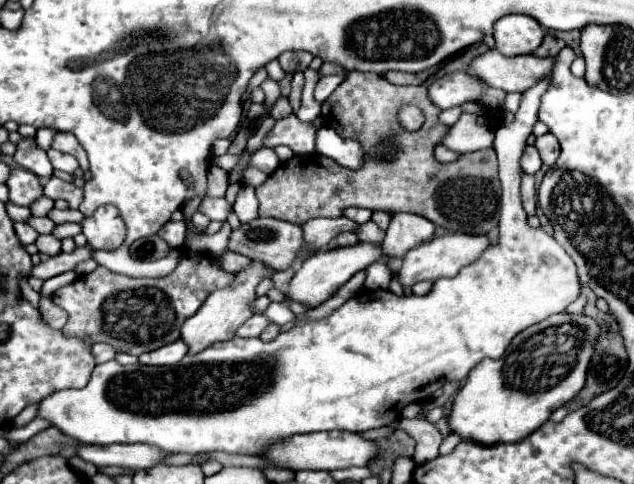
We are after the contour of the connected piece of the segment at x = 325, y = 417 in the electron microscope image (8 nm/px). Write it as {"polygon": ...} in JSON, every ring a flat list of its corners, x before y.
{"polygon":[[542,79,542,83,522,93,516,119,496,129,494,149,498,153,502,181,498,243,488,247,472,267,464,267,452,279,438,279,426,295,410,293,398,297,388,289,368,291,348,299,324,319,300,321,272,341,242,337,218,341,196,355,186,355,170,367,120,365,116,361,96,365,84,389,62,389,44,397,38,417,48,419,62,433,82,443,150,443,170,453,224,451,234,455,262,455,270,445,300,433,332,429,360,433,394,423,406,405,430,399,432,393,444,385,444,379,462,381,482,359,502,357,520,331,554,313,562,313,580,295,580,279,572,257,552,235,528,225,528,215,520,203,520,155,538,121,540,97,548,83,550,79]]}

